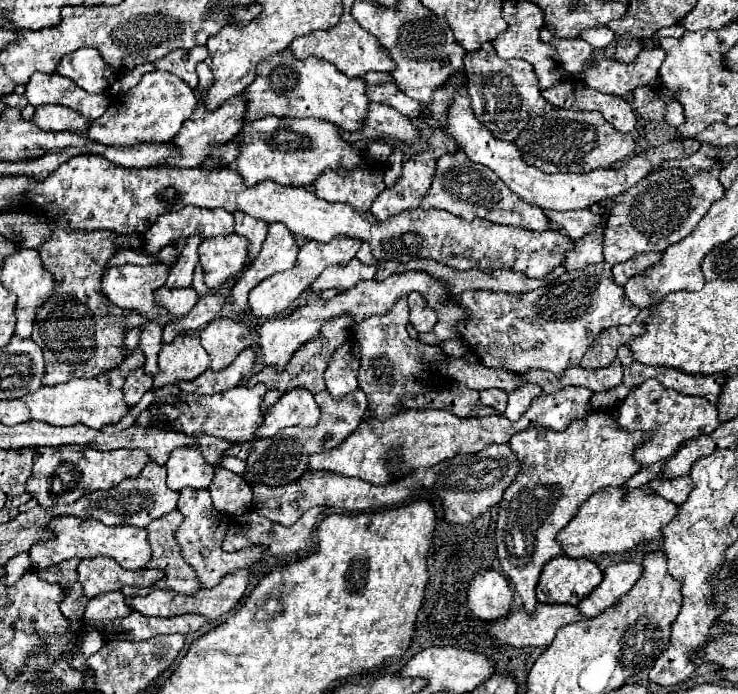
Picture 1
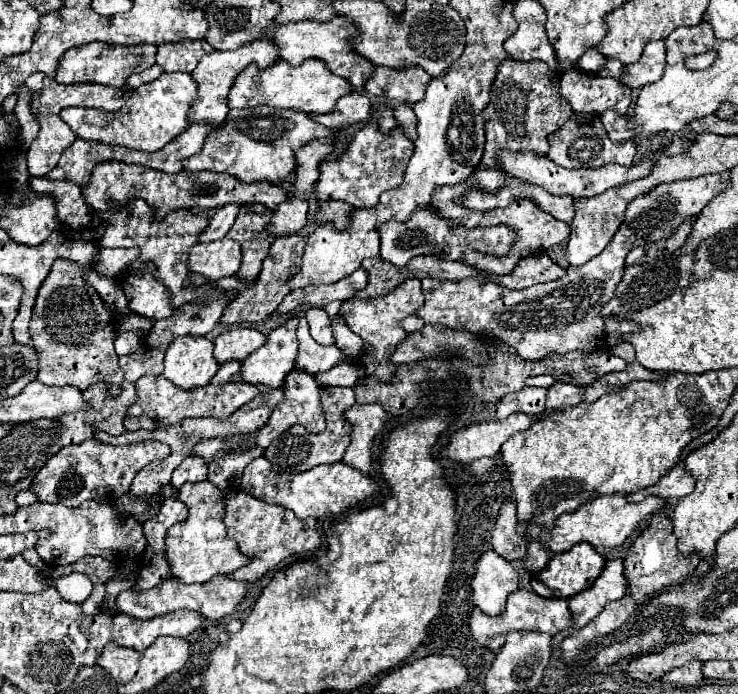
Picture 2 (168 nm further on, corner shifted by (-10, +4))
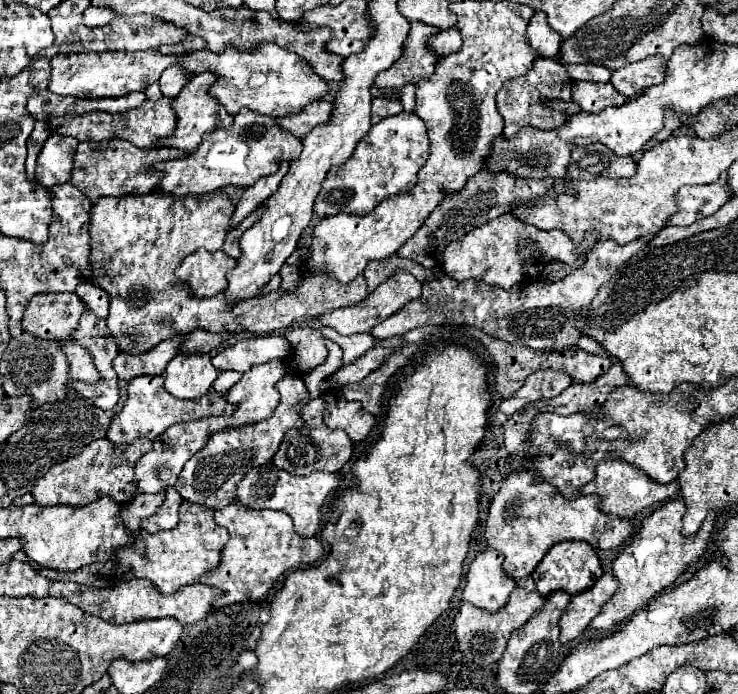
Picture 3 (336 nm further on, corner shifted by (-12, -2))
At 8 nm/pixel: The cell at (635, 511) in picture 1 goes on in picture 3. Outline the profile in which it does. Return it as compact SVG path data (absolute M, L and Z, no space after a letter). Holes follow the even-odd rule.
M518 469L504 479L498 493L492 497L484 537L492 549L504 555L502 569L518 581L530 575L550 547L560 541L586 541L594 549L614 549L622 545L632 533L632 521L602 515L598 503L600 499L596 499L596 495L568 501L556 491L556 487L538 481L538 471Z

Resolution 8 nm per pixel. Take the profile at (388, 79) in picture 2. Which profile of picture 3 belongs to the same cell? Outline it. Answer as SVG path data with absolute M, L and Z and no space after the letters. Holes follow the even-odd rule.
M410 21L410 33L404 43L402 57L390 69L378 73L374 81L374 85L380 89L382 95L398 97L400 89L408 81L418 83L420 79L432 75L438 55L428 45L428 39L436 33L440 33L438 27L426 25L422 21Z

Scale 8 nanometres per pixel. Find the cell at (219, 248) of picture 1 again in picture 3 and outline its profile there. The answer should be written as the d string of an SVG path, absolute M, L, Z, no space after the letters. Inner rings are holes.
M198 249L178 267L176 277L184 281L194 297L214 297L226 287L226 273L236 267L236 259L224 251Z

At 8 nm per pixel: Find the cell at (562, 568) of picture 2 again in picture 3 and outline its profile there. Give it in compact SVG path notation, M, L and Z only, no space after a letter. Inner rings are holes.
M562 541L556 543L546 555L544 559L538 563L538 567L534 569L532 577L536 583L536 589L542 597L554 593L554 591L566 591L570 595L576 595L584 589L588 589L596 579L600 579L602 569L596 557L596 551L586 543L586 541Z

